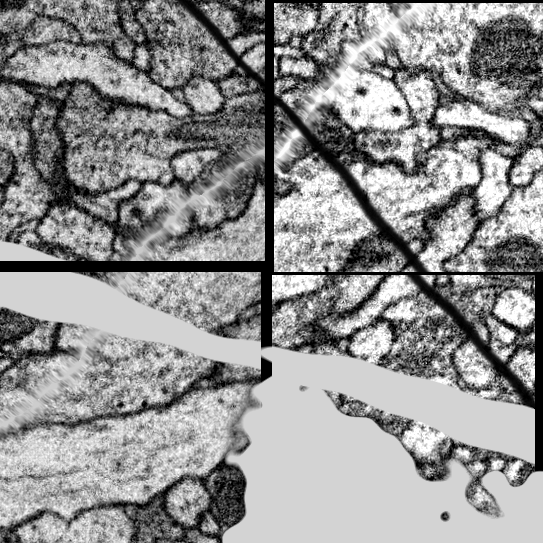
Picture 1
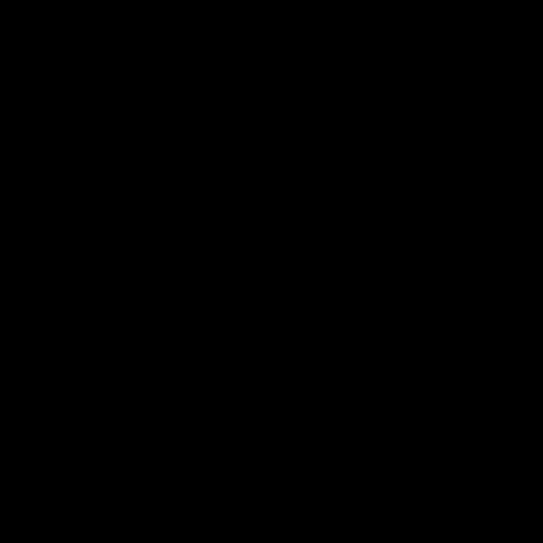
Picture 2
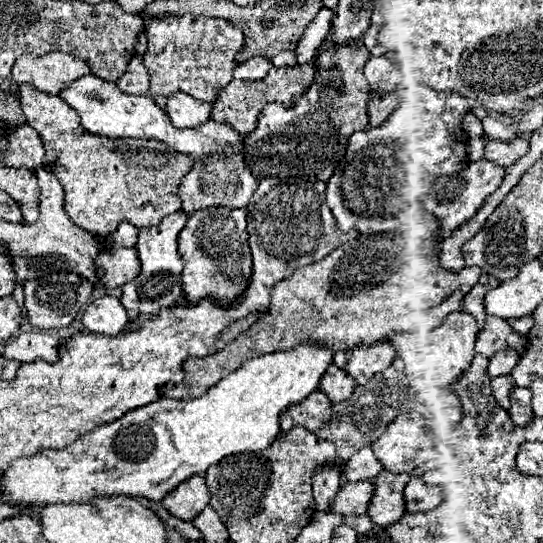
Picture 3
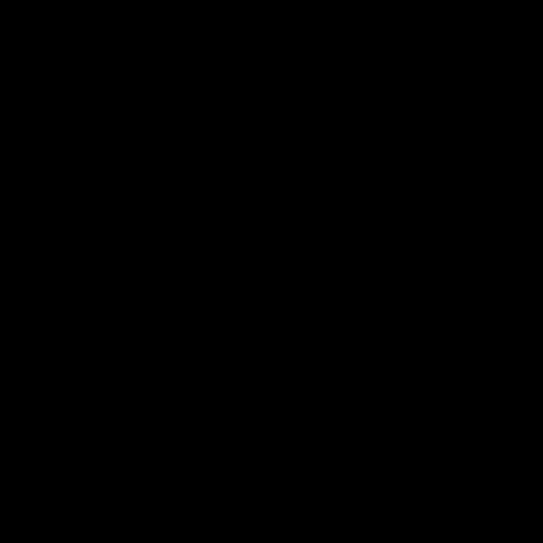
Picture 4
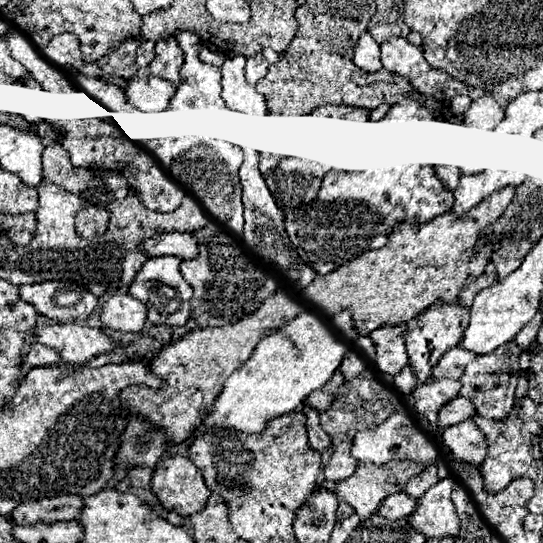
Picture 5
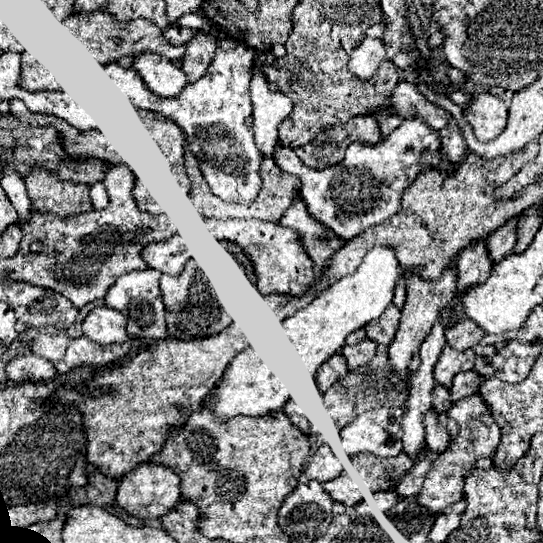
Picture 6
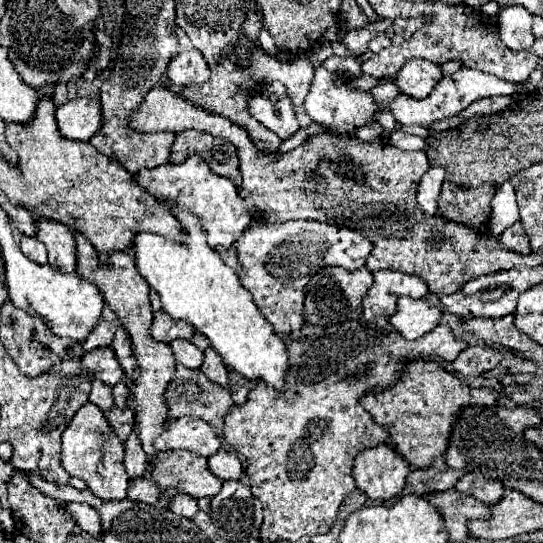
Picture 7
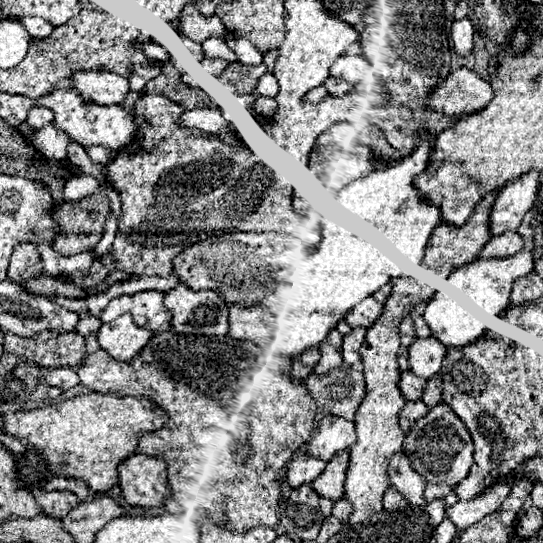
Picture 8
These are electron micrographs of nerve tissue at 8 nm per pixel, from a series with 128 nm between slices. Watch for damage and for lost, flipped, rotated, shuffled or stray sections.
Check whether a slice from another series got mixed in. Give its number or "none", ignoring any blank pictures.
none

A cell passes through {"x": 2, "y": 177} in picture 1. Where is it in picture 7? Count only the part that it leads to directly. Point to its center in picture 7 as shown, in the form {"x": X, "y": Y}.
{"x": 515, "y": 240}

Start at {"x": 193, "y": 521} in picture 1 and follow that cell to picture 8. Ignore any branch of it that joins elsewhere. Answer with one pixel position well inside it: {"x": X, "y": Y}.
{"x": 144, "y": 479}

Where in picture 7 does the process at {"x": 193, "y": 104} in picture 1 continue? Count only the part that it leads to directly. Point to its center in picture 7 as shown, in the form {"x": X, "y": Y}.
{"x": 416, "y": 79}

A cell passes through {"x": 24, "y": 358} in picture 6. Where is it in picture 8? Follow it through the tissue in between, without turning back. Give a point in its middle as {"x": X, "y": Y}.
{"x": 65, "y": 378}

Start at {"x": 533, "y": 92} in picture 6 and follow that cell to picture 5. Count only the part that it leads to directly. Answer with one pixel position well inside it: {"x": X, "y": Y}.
{"x": 532, "y": 112}

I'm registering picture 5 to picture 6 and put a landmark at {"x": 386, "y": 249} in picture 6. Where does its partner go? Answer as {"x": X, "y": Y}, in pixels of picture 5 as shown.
{"x": 357, "y": 287}

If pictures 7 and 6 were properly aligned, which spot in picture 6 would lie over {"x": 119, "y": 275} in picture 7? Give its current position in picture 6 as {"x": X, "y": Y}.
{"x": 430, "y": 269}

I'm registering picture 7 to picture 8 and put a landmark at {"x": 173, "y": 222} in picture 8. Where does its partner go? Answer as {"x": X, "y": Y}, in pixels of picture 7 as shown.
{"x": 361, "y": 207}

